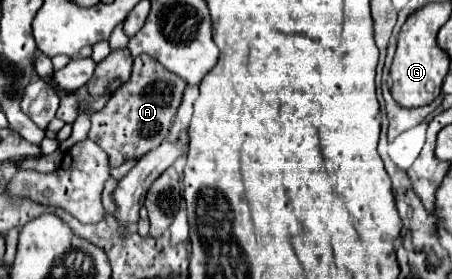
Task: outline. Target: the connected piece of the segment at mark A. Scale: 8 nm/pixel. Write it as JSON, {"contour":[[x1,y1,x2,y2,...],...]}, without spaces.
{"contour":[[146,54,136,56,130,80,122,84,118,92,112,92,108,104,102,110,90,116,92,128,88,138,108,154,112,168,118,168,130,158,140,158,144,152,156,148,166,138,172,118,178,112,184,88,184,80,162,68,158,60]]}

